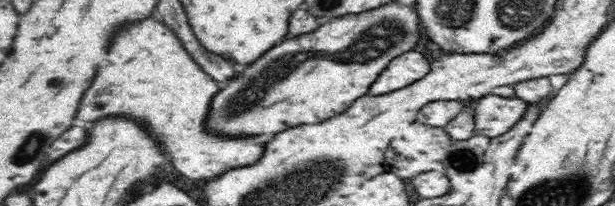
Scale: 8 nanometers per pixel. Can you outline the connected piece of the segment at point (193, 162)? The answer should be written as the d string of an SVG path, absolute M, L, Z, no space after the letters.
M153 19L143 20L141 24L131 26L129 30L121 32L121 36L113 42L109 58L107 58L105 66L99 70L91 88L85 92L76 116L77 120L81 120L81 122L97 121L98 118L106 117L107 114L135 116L141 122L149 124L151 130L157 134L157 138L173 154L171 166L176 172L181 172L193 180L197 180L197 178L210 180L221 176L227 168L245 166L245 164L252 165L255 160L261 158L263 152L263 145L253 144L255 142L253 138L221 140L221 138L215 138L215 136L209 136L203 132L201 124L203 124L209 100L218 90L219 88L211 80L211 76L207 76L201 66L191 60L191 56L181 48L181 41L165 27L165 24L159 24Z

